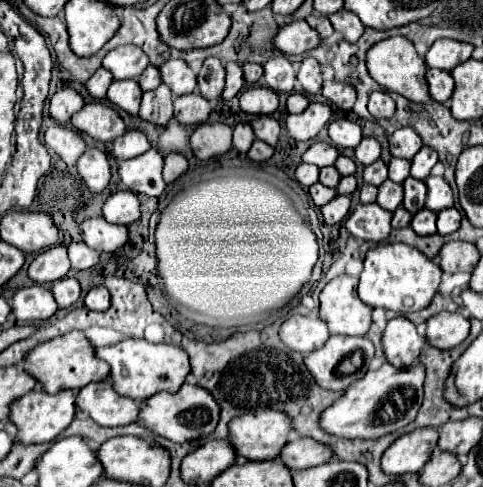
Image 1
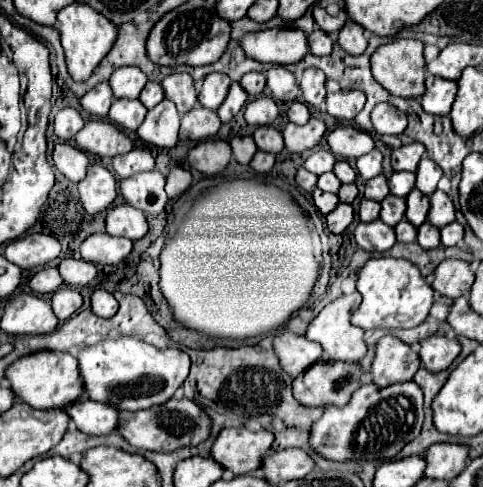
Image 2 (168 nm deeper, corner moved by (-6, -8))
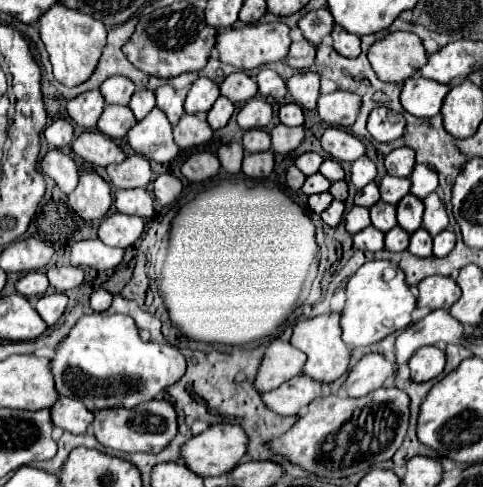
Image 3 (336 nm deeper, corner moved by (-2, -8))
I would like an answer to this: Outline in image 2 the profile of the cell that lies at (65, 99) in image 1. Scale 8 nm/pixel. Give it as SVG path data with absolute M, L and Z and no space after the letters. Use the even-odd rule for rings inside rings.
M63 108L55 116L55 134L61 140L71 140L81 128L83 128L83 118L75 108Z

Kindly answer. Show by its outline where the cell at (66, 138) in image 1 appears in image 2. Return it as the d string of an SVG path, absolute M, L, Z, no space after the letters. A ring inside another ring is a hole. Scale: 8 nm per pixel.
M63 142L63 144L57 144L53 150L53 164L69 182L77 184L83 180L83 176L87 172L89 158L77 146Z

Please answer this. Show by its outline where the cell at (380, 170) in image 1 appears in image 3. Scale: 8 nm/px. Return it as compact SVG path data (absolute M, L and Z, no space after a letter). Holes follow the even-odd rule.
M369 182L363 190L359 190L357 192L357 196L355 196L355 204L357 206L367 206L367 208L371 208L373 204L377 204L379 202L379 188L377 188L377 184L375 182Z

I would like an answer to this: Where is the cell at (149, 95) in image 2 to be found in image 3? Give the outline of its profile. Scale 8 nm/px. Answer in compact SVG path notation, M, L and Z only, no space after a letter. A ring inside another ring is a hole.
M137 90L133 96L131 96L131 102L129 102L129 108L133 110L135 118L137 120L143 120L153 108L155 108L155 92L153 90Z

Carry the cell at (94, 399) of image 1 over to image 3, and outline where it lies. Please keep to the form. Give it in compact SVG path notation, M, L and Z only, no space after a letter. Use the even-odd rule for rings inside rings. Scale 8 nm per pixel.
M61 396L55 406L51 408L51 420L55 426L73 432L73 434L85 434L93 422L95 414L89 412L79 400Z

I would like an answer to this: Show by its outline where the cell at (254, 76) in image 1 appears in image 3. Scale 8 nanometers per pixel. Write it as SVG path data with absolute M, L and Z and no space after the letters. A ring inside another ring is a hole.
M245 72L229 74L221 82L221 96L227 96L233 102L247 102L247 100L255 98L257 92L259 92L257 82L251 76L247 76Z

